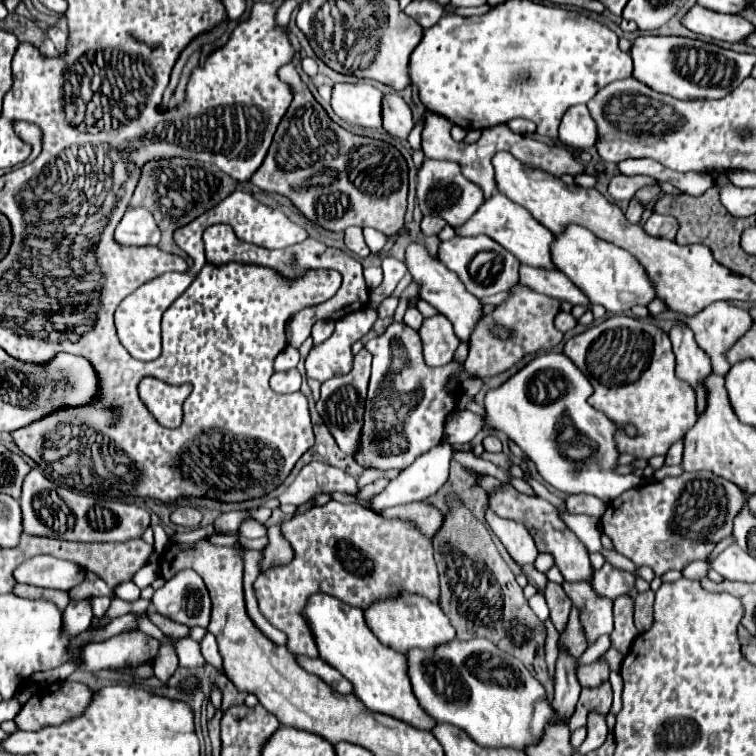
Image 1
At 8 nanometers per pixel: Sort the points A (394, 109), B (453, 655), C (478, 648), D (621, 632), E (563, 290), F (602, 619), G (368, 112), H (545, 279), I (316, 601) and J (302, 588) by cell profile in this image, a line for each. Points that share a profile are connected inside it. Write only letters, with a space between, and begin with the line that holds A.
A
B C
D
E H
F
G
I
J

